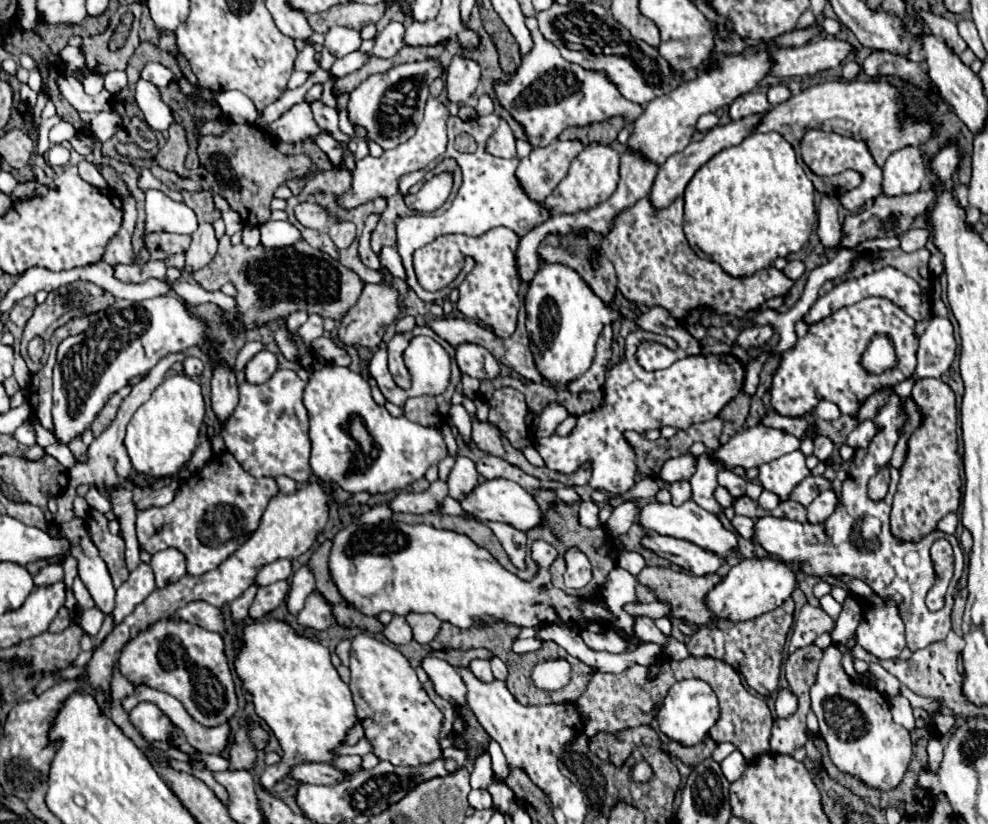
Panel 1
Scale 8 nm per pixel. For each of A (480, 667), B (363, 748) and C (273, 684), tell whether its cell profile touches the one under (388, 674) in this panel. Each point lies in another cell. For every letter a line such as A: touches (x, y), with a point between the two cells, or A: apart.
A: apart
B: touches (369, 743)
C: touches (352, 701)

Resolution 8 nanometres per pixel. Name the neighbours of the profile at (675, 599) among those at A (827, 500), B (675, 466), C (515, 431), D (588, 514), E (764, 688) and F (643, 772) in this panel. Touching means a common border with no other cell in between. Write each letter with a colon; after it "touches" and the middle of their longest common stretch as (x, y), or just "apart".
A: apart
B: apart
C: apart
D: apart
E: touches (705, 624)
F: apart

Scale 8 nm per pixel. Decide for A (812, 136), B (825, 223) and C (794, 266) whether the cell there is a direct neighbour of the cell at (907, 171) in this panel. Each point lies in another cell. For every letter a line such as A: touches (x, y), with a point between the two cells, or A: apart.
A: touches (881, 181)
B: apart
C: apart

